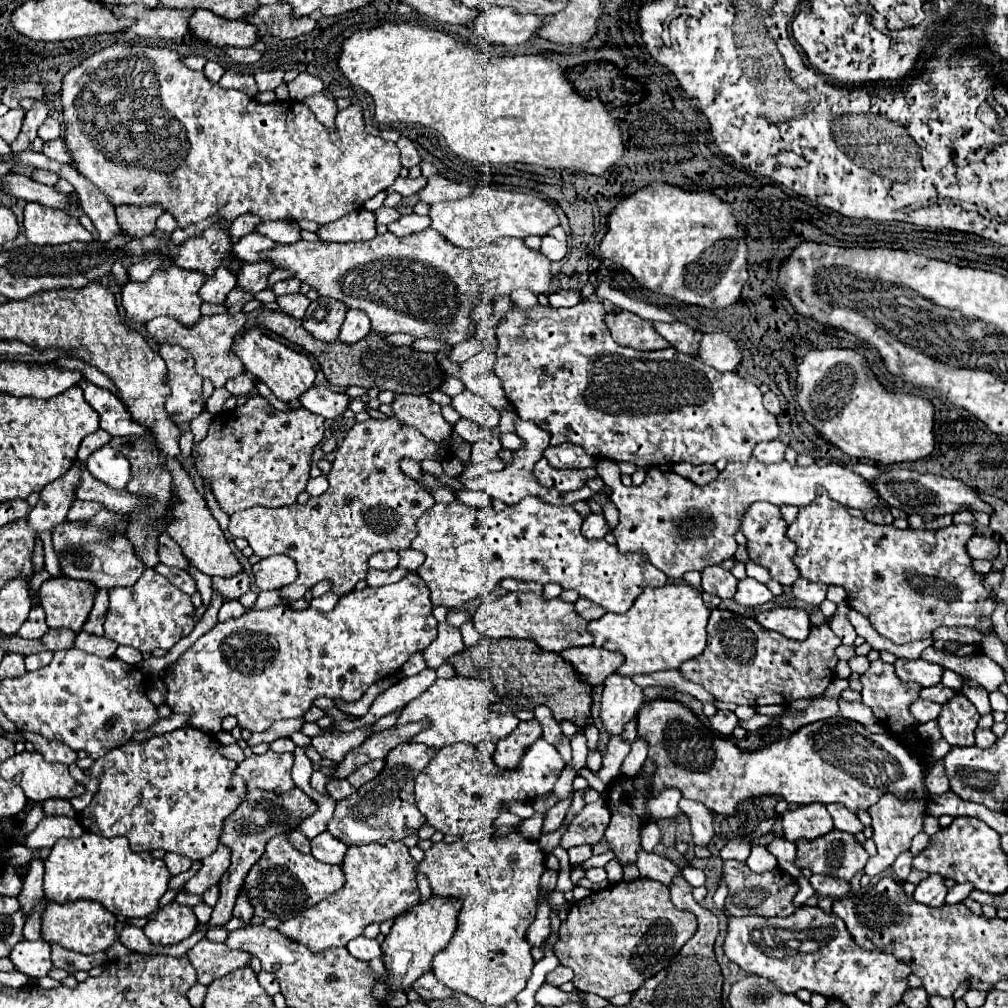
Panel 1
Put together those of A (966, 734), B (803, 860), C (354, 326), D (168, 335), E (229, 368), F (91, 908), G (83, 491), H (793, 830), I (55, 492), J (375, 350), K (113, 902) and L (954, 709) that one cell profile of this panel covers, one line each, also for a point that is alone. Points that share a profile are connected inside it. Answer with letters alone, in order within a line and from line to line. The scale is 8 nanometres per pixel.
A L
B
C
D E
F
G
H
I
J
K

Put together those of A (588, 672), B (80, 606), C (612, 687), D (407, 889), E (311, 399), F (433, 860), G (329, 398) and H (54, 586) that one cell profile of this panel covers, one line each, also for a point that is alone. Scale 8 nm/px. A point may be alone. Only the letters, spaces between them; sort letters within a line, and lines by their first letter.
A
B H
C
D
E G
F

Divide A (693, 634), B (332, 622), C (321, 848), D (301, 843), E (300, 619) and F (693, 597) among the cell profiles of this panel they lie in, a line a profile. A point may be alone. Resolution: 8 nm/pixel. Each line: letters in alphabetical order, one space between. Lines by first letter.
A F
B E
C
D

